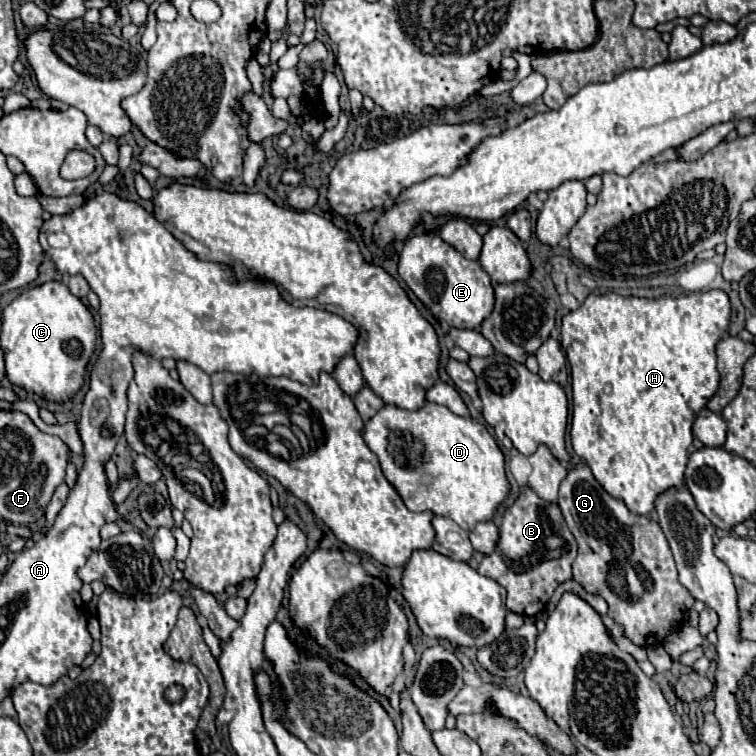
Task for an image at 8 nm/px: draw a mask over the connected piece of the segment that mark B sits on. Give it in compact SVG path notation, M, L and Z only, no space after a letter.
M520 490L516 502L504 510L498 548L484 556L478 572L506 588L506 606L520 616L540 614L554 590L572 578L576 540L556 504L542 500L534 490Z

